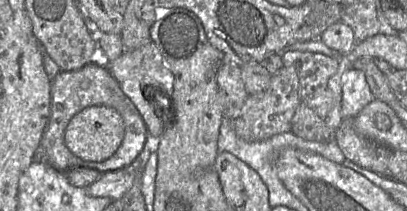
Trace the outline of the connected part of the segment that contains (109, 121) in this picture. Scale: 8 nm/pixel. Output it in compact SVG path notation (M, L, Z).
M103 105L90 106L70 120L65 131L65 144L71 153L82 160L102 162L119 148L124 134L124 123L117 110Z

